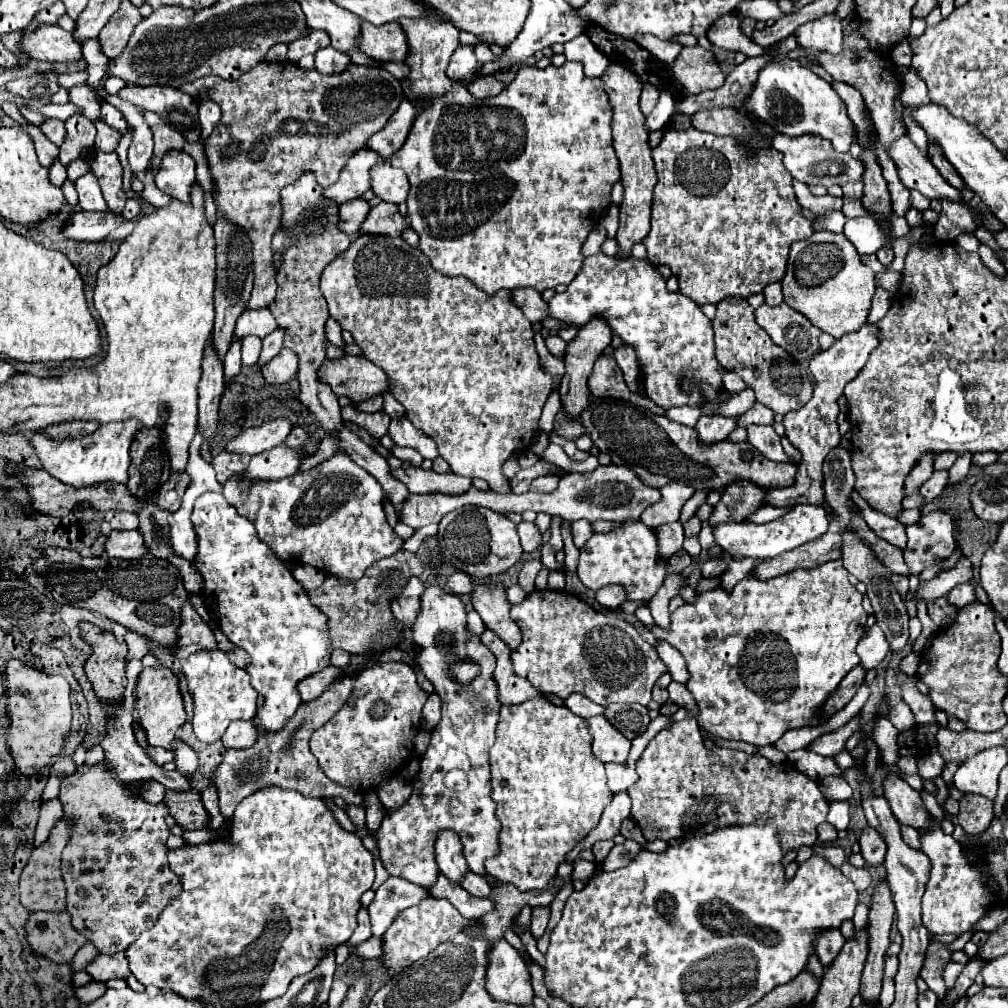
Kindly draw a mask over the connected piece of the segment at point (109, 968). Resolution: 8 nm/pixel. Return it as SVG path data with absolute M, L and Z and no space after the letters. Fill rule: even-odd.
M118 952L118 954L98 954L86 968L86 972L92 976L94 982L108 982L112 978L128 978L130 976L130 968L126 962L126 954Z

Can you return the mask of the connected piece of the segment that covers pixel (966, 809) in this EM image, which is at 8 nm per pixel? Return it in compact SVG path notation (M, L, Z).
M964 794L960 798L960 812L958 812L958 824L966 834L982 834L994 817L993 802L987 801L984 796Z

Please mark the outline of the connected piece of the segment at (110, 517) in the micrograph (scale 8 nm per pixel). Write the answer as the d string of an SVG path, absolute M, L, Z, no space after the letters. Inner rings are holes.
M106 512L106 522L112 526L112 530L130 530L130 528L138 528L138 514L130 514L130 512Z

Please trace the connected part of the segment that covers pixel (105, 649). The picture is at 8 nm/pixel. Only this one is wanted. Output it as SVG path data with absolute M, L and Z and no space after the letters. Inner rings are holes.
M80 624L84 640L92 644L92 656L84 664L84 672L88 682L94 688L96 698L106 702L120 702L124 698L126 686L126 644L118 642L112 632L102 634L94 624Z

